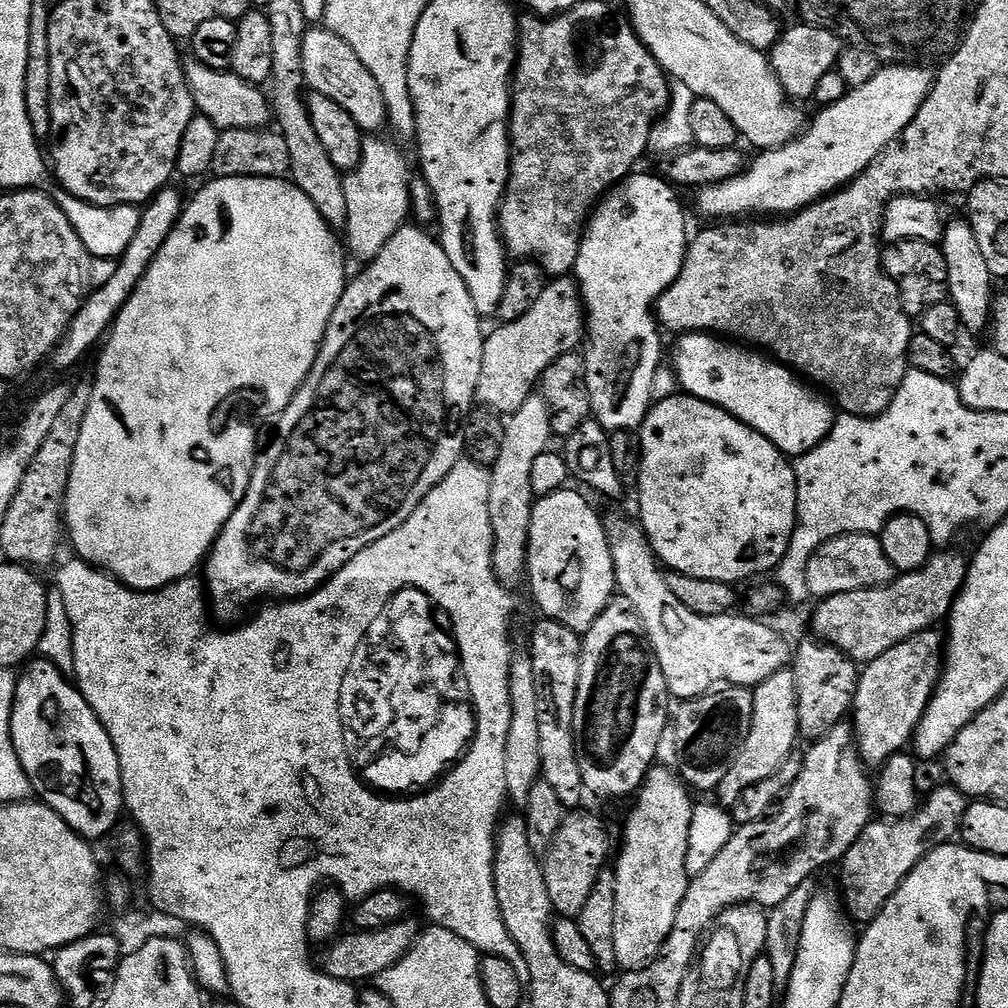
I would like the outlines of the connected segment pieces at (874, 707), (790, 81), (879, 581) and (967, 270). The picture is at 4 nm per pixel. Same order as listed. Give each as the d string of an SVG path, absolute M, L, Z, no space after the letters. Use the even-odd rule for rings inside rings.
M929 630L914 634L906 638L906 642L898 642L898 646L886 650L886 654L878 654L878 658L863 665L856 697L852 703L850 723L856 734L856 745L860 748L860 759L869 769L883 768L891 756L903 753L911 745L918 722L924 717L926 706L936 693L936 684L944 666L946 640L938 633L939 631Z
M796 22L793 28L785 27L781 31L778 42L772 47L772 69L780 79L785 94L793 101L811 101L818 90L818 78L822 78L822 74L833 72L840 63L840 55L844 53L845 47L845 41L841 40L831 27Z
M872 534L835 536L816 551L814 558L810 558L810 566L806 566L806 586L808 595L812 598L823 598L867 588L881 588L891 584L897 576L896 568L890 566L890 558L886 558L886 550L882 550L879 539Z
M960 218L947 225L944 239L939 243L946 258L946 274L948 275L948 300L958 310L965 329L970 333L980 332L989 327L992 319L992 301L994 277L990 274L990 266L986 266L986 258L978 247L978 238L974 238L974 230L967 219Z

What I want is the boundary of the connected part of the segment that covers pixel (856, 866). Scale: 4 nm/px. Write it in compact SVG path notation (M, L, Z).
M936 788L909 816L880 818L868 824L850 846L840 868L840 888L845 909L857 925L867 926L883 910L898 886L935 848L957 839L960 823L970 803L957 788Z

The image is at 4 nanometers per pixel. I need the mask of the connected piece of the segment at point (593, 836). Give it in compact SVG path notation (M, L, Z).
M576 810L565 815L562 830L554 838L550 850L543 853L542 863L546 890L550 893L553 913L564 918L580 915L582 906L590 899L590 894L598 882L601 872L605 871L608 851L612 840L608 837L608 828L592 812Z

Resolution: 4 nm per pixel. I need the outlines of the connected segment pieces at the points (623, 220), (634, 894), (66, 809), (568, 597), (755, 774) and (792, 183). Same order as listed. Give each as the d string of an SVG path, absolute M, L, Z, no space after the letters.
M637 171L625 180L620 181L615 188L611 189L610 194L605 195L600 203L596 205L584 230L584 239L580 242L578 250L578 262L574 269L574 279L580 286L580 299L584 301L584 311L586 313L586 339L582 344L582 355L586 366L586 382L590 390L590 402L592 403L592 416L608 429L609 433L627 432L639 429L648 416L648 409L652 407L652 387L654 386L654 374L662 366L660 360L660 335L661 329L654 315L657 300L660 295L669 288L678 278L678 274L684 265L684 256L688 252L690 243L690 232L687 232L688 224L684 221L684 208L680 205L677 189L669 184L661 175L647 176L646 173Z
M653 767L648 773L643 784L640 785L638 795L635 797L636 809L628 816L628 825L624 828L624 849L620 852L620 857L616 860L614 871L616 874L616 909L614 910L614 954L616 955L616 963L621 969L631 970L633 968L642 968L645 964L651 964L655 960L660 947L666 942L666 938L670 934L670 930L674 926L674 918L678 914L678 906L682 906L682 898L688 889L688 881L690 879L686 870L686 846L690 842L690 818L694 807L693 793L690 791L689 785L685 784L683 779L671 767L660 768Z
M33 659L27 665L28 673L16 681L12 703L14 750L22 762L22 770L26 770L30 778L33 793L53 808L79 836L89 842L97 842L119 822L120 811L123 813L126 808L118 754L114 750L114 742L110 742L110 734L106 734L94 710L90 710L86 698L82 698L80 689L71 679L64 680L63 674L50 661L40 659Z
M565 490L539 497L532 505L526 584L532 587L532 596L547 619L557 620L562 626L583 634L590 630L598 614L602 614L602 610L606 610L606 606L612 603L617 587L614 562L601 513L592 509L592 504L586 497L572 491Z
M785 670L766 678L766 682L756 685L752 692L750 734L746 734L746 742L742 742L730 770L726 770L726 778L722 778L722 782L714 789L715 799L723 807L732 809L745 790L762 782L762 778L770 778L770 774L774 774L774 770L786 762L788 755L797 751L796 740L800 739L796 679L791 670Z
M897 64L884 66L866 86L851 89L842 99L833 104L821 107L816 117L811 117L810 123L801 131L795 140L783 144L780 148L769 148L761 151L756 161L749 163L739 176L730 178L721 184L711 184L708 188L699 189L696 204L704 216L709 216L712 222L728 222L733 218L752 218L755 212L778 212L774 214L795 214L801 208L823 200L825 196L851 184L882 154L882 150L918 114L922 102L928 96L934 83L933 73L927 72L927 67L916 64Z

